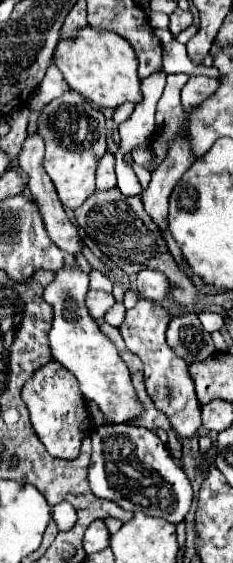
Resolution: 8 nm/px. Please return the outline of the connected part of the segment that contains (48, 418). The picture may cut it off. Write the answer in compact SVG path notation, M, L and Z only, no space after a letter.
M51 361L49 365L35 371L35 375L23 387L23 401L31 413L31 423L41 443L53 457L73 459L79 455L83 431L91 429L89 413L85 407L85 399L79 393L79 383L63 365Z

